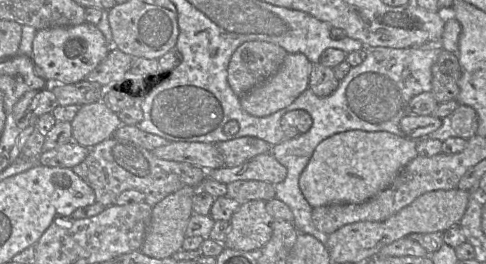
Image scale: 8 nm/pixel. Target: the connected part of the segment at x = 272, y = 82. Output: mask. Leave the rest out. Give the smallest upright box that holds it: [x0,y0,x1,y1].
[240,53,311,117]

